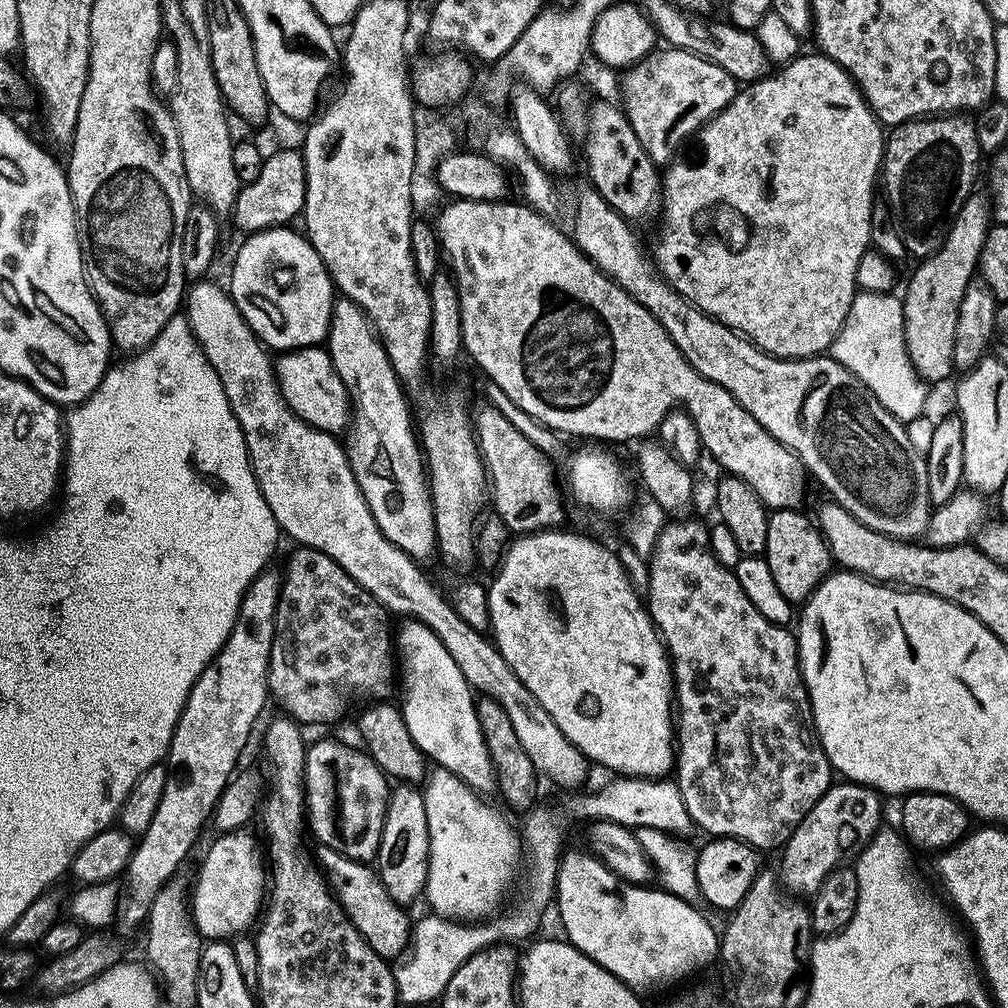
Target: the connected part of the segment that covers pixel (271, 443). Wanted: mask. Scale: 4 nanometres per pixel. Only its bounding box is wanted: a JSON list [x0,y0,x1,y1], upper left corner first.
[184,280,590,789]

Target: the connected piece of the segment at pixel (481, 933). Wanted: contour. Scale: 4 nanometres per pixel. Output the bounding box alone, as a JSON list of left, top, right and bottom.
[393,804,564,1005]

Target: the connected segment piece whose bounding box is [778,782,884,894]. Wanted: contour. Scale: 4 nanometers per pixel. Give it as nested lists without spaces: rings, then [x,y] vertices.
[[[836,782],[828,787],[822,798],[814,802],[806,818],[798,822],[779,853],[778,876],[783,887],[792,894],[814,894],[818,891],[831,872],[841,867],[843,860],[840,859],[844,852],[855,853],[857,849],[865,848],[880,831],[880,815],[884,812],[880,800],[881,793],[864,784]]]

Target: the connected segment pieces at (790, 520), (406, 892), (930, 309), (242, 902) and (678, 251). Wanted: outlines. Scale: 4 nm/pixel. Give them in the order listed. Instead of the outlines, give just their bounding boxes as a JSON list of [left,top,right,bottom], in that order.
[[762,508,834,606],[376,782,429,906],[902,190,994,382],[190,830,266,942],[654,54,886,360]]

